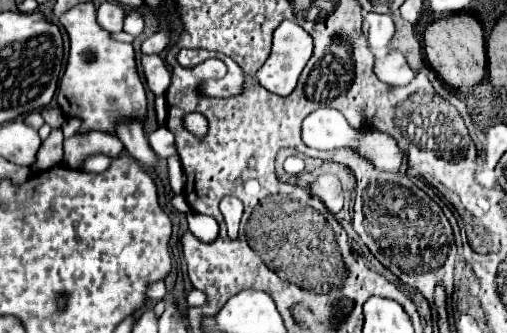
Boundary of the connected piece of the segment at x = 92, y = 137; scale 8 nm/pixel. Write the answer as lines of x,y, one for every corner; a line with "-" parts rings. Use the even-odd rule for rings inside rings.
93,131
89,135
73,135
63,142
63,164
69,169
79,169
81,161
87,159
89,155
109,155
117,157
123,151
123,143
107,133

